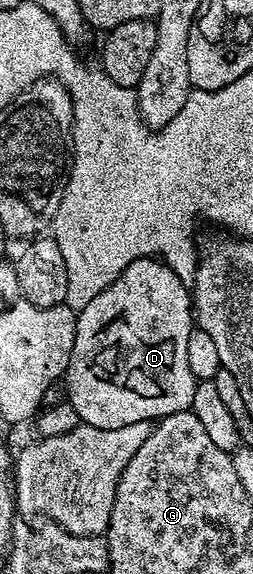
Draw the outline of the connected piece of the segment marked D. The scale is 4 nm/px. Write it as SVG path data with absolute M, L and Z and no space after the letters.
M155 258L130 262L106 290L85 308L79 309L74 334L74 350L66 373L66 400L72 403L79 419L95 428L130 426L130 422L159 421L162 416L191 409L198 381L186 362L186 342L194 327L189 287L168 264Z

